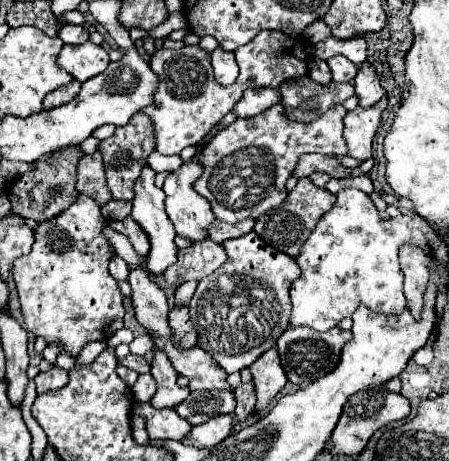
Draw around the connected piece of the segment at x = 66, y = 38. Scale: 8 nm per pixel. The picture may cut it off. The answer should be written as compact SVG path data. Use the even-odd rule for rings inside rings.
M74 24L62 26L60 32L58 32L58 36L62 38L64 44L70 44L70 46L74 46L74 44L82 44L82 42L88 40L88 32L86 32L86 28L84 28L84 26L74 26Z

